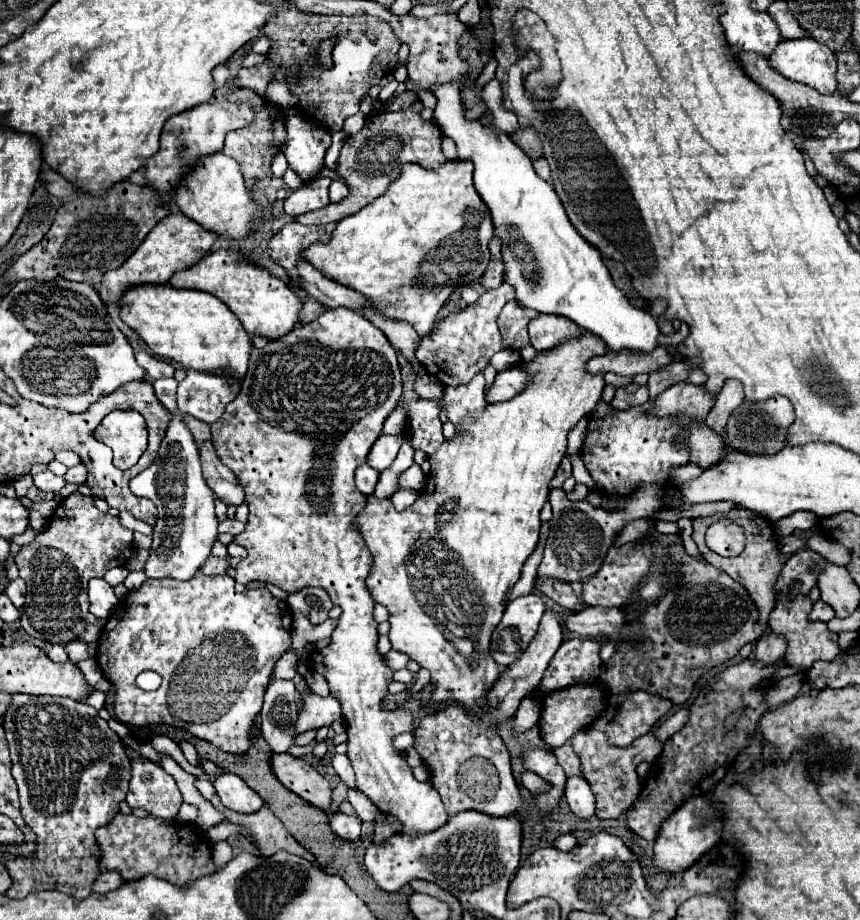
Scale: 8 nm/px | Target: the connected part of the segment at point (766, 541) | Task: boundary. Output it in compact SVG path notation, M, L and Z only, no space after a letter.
M743 510L743 518L741 518L741 526L745 528L745 550L737 556L737 559L726 558L725 556L717 556L707 544L705 544L705 532L707 526L711 524L711 518L695 518L693 520L693 540L699 546L701 554L705 556L705 560L719 568L721 572L725 572L727 576L731 576L733 580L737 580L751 596L751 600L757 604L759 610L759 624L767 628L767 618L771 614L771 610L775 608L775 596L773 596L773 580L777 580L777 572L781 570L781 558L779 558L779 546L775 544L775 526L773 522L757 516L755 512Z

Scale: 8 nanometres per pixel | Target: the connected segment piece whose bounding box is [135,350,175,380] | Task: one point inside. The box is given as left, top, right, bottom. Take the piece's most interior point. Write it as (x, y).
(155, 368)

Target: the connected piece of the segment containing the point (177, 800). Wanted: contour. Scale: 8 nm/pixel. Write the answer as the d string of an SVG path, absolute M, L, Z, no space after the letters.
M133 760L127 804L131 808L143 808L151 816L173 820L183 798L173 776L163 768L151 760Z

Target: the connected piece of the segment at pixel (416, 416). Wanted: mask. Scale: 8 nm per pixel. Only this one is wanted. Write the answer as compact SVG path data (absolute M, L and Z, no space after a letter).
M411 400L407 404L407 432L411 434L413 448L421 448L425 454L433 454L441 442L441 420L435 400Z

